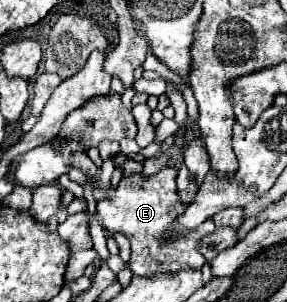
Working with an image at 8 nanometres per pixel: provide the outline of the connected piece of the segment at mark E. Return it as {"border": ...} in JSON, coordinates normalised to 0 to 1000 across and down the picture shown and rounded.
{"border":[[[571,553],[537,579],[495,579],[495,573],[453,573],[432,579],[418,599],[411,632],[383,659],[355,659],[334,679],[341,725],[369,765],[418,765],[432,772],[460,805],[460,844],[446,864],[446,884],[467,911],[523,917],[537,904],[564,897],[620,897],[620,891],[704,891],[718,871],[711,844],[690,831],[690,805],[732,772],[746,772],[753,745],[739,725],[718,725],[704,752],[683,752],[676,765],[641,765],[620,778],[620,791],[564,791],[578,752],[634,712],[648,679],[627,666],[613,632],[613,553]]]}

